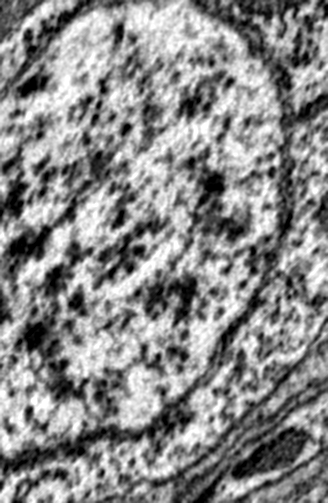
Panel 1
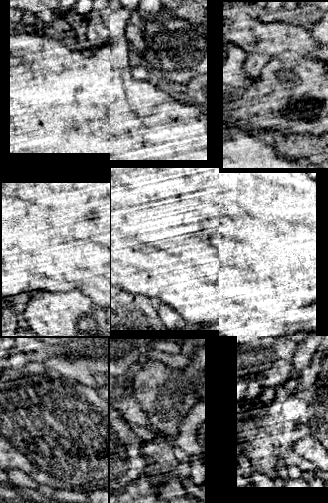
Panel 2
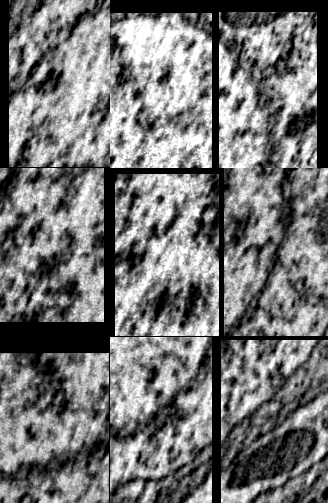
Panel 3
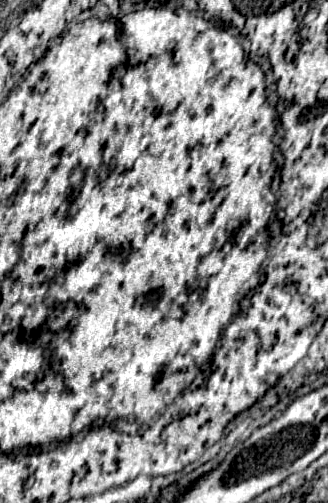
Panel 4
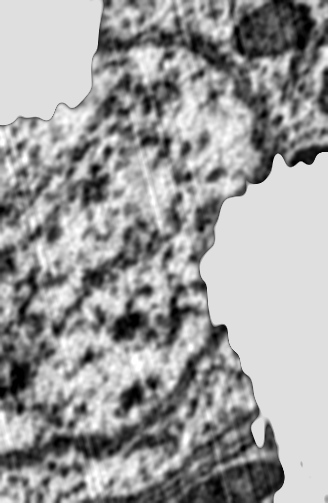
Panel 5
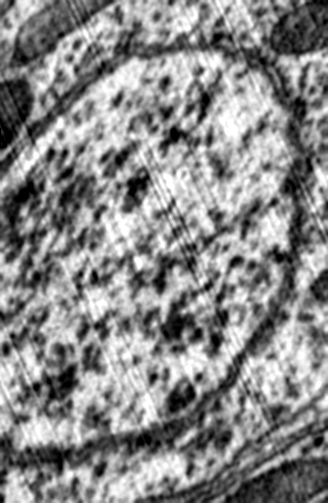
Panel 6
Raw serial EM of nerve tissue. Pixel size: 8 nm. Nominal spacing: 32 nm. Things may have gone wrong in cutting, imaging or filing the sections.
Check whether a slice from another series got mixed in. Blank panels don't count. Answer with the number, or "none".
2

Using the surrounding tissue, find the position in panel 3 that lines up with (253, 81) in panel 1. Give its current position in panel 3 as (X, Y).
(242, 92)

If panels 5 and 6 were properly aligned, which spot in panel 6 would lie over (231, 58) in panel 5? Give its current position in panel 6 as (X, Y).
(272, 57)

